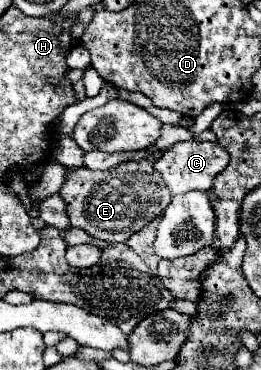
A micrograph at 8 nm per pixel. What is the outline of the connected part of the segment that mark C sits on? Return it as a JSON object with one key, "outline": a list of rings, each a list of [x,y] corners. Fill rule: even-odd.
{"outline":[[[182,141],[172,145],[168,151],[164,151],[158,159],[154,169],[162,175],[170,195],[180,195],[188,191],[210,191],[214,177],[228,165],[230,155],[218,145],[218,143],[198,143],[198,141]]]}

